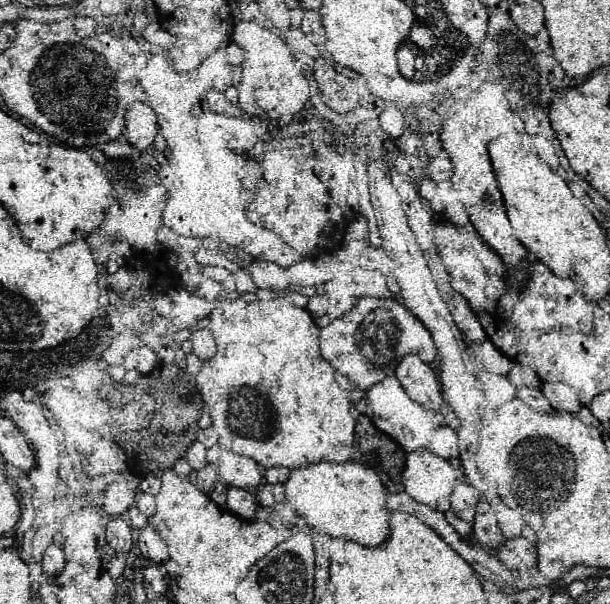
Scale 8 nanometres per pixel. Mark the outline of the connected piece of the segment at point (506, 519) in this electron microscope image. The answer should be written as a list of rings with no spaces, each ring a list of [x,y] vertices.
[[[499,507],[497,511],[497,523],[499,523],[499,529],[503,533],[503,537],[517,537],[519,535],[519,529],[521,529],[521,523],[515,515],[513,509],[509,507]]]

